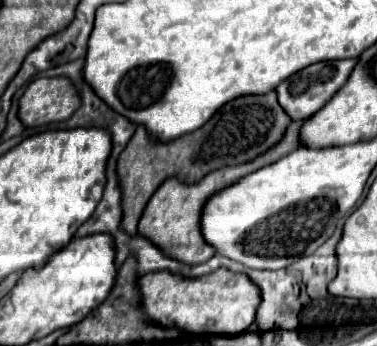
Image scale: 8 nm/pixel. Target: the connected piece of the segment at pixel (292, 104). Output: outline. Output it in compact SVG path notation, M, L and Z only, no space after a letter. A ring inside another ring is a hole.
M336 60L336 62L318 62L312 64L300 72L296 72L294 76L286 78L278 88L278 102L282 104L282 108L286 110L286 114L292 120L304 120L308 116L312 116L314 112L318 112L322 108L322 104L326 104L326 100L330 100L330 96L348 80L352 68L356 66L356 60Z

